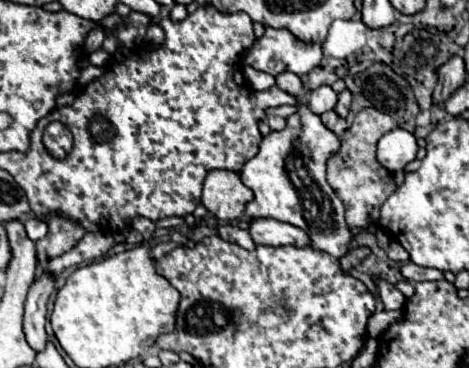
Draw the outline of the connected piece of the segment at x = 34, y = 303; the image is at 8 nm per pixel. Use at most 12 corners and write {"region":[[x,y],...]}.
{"region":[[45,271],[29,289],[23,315],[27,343],[47,345],[47,299],[57,275]]}

